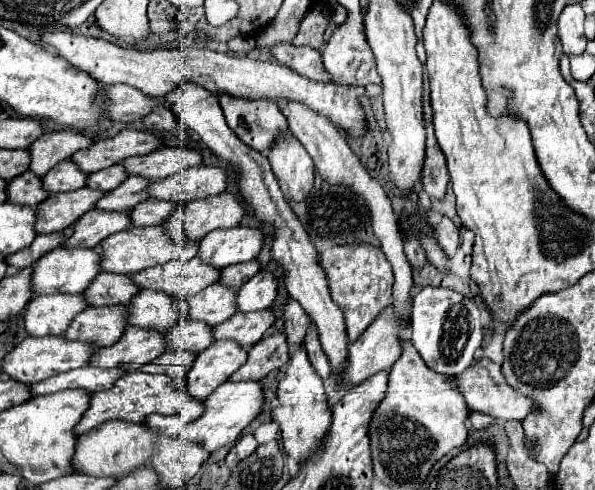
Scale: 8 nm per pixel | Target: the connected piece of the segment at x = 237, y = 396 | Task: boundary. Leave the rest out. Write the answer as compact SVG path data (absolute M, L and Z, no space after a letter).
M227 381L223 385L219 385L211 397L207 397L205 401L205 413L193 421L187 423L183 427L177 427L177 417L165 417L165 415L151 415L147 417L147 425L151 425L151 429L159 429L161 435L165 437L181 437L187 441L195 441L199 445L203 445L209 453L217 451L223 445L231 445L237 441L237 437L245 431L245 427L255 421L261 415L263 409L263 389L257 381L243 381L243 383L233 383Z

